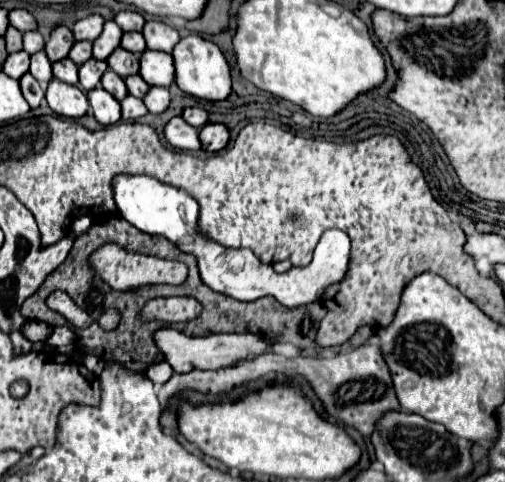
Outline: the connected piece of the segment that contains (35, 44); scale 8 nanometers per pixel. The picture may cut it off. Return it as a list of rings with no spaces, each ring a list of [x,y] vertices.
[[[27,31],[27,33],[23,33],[23,49],[25,49],[29,55],[41,51],[43,45],[45,45],[45,39],[41,37],[39,31]]]

